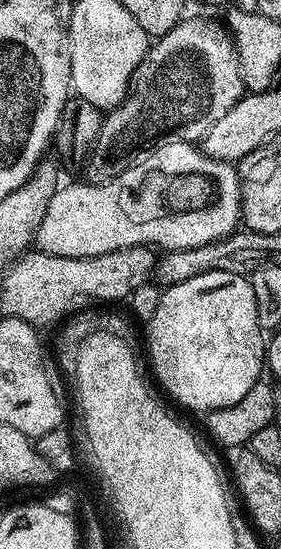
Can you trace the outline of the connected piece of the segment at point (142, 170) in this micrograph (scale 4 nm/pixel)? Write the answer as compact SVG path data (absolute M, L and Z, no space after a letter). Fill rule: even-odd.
M176 140L166 144L156 145L148 153L147 158L139 163L139 166L132 166L123 174L119 174L115 179L106 182L106 184L91 184L80 182L81 184L69 184L58 187L54 192L51 202L47 206L47 214L43 214L43 222L37 231L36 247L42 252L52 256L70 256L71 258L83 258L84 256L98 256L99 254L111 254L124 248L144 248L148 246L153 250L164 250L166 252L175 252L179 250L191 250L214 244L217 240L224 240L226 237L233 235L238 231L242 223L241 216L241 183L237 177L236 167L230 161L217 160L206 154L196 143L187 140Z

